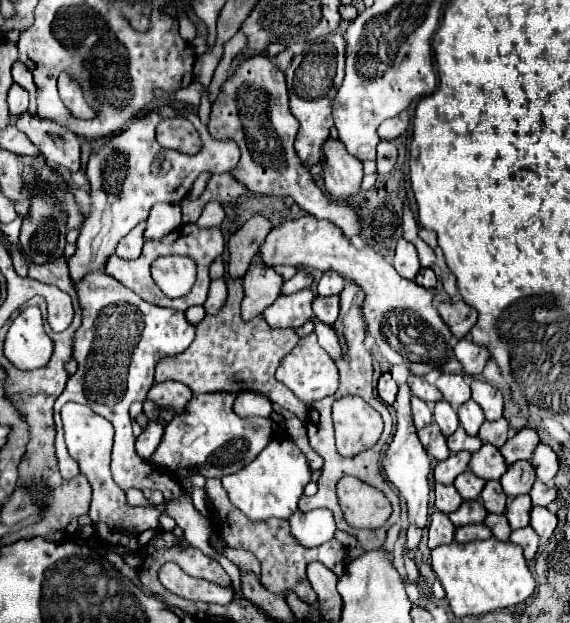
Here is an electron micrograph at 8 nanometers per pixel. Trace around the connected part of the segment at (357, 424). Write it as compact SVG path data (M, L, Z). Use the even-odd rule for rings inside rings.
M357 395L337 399L332 407L332 420L337 451L343 457L355 457L369 449L383 431L381 415Z

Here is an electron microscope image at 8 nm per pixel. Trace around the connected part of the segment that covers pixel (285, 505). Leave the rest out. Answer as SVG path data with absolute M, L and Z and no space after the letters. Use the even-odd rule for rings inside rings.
M287 437L271 439L269 445L245 469L221 479L231 503L253 521L265 521L269 517L287 519L291 513L297 511L297 501L309 481L311 471L307 459Z

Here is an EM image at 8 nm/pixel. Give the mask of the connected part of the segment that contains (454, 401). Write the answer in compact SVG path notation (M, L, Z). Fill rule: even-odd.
M443 373L437 383L439 391L443 393L443 399L449 401L451 405L455 405L455 409L459 405L463 405L465 401L471 399L471 387L469 381L463 375L451 375L451 373Z

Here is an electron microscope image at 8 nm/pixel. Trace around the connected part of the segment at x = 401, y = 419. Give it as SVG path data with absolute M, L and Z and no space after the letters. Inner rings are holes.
M407 383L399 385L399 393L397 393L397 401L395 401L395 415L397 415L397 431L383 455L383 471L387 475L387 479L399 489L399 493L405 497L407 501L407 509L409 509L409 521L425 527L427 523L427 507L429 507L429 481L427 475L431 471L431 459L427 455L427 451L423 449L419 437L417 437L417 429L413 425L411 419L411 389Z

